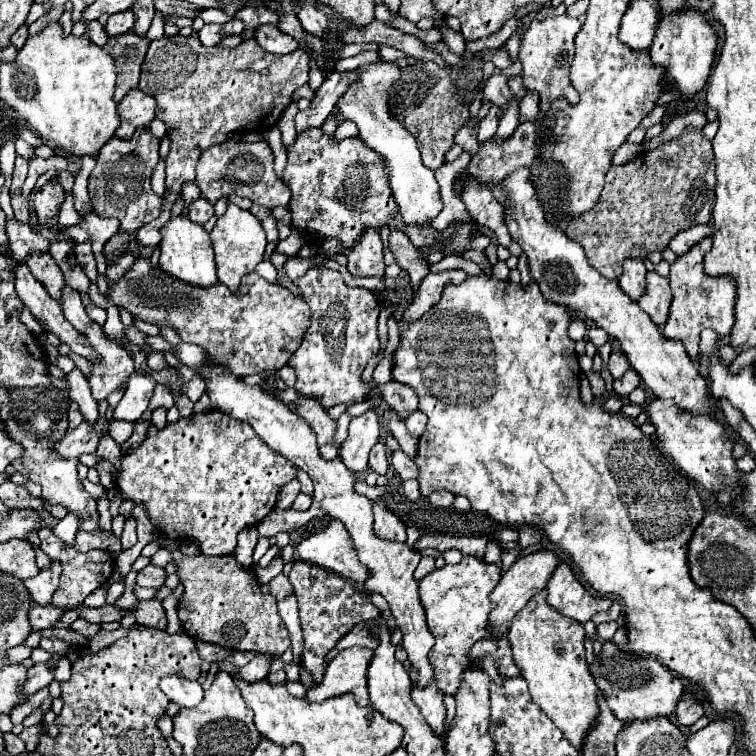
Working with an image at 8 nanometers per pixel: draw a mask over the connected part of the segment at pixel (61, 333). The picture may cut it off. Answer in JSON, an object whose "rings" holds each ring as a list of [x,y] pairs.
{"rings":[[[20,264],[14,272],[16,294],[24,302],[24,306],[36,316],[36,320],[40,320],[48,332],[54,332],[64,344],[68,344],[72,352],[84,358],[92,358],[92,348],[88,346],[88,342],[84,342],[84,338],[80,338],[80,334],[72,330],[72,324],[66,322],[60,304],[48,298],[48,292],[44,290],[44,286],[40,286],[40,282],[36,282],[36,278],[32,278],[26,264]]]}

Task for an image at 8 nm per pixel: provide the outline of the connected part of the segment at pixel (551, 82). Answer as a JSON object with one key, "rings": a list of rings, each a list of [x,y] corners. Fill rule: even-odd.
{"rings":[[[552,16],[544,20],[534,20],[526,34],[522,36],[520,60],[522,60],[522,78],[528,90],[540,94],[540,110],[548,112],[552,102],[566,98],[572,106],[578,102],[578,94],[570,82],[570,66],[574,62],[574,36],[580,30],[580,22],[568,16]]]}

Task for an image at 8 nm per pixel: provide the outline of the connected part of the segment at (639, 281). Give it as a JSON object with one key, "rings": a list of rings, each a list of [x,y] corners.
{"rings":[[[626,258],[624,266],[622,266],[622,276],[620,276],[620,288],[632,298],[638,300],[640,294],[644,292],[644,274],[646,274],[646,266],[642,262],[642,258]]]}

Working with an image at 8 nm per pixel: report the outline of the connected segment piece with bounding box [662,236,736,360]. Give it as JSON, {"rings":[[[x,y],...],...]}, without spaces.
{"rings":[[[702,238],[696,246],[692,246],[686,254],[678,256],[676,262],[670,264],[670,288],[674,292],[674,300],[670,306],[668,322],[662,328],[662,334],[672,340],[680,340],[686,352],[696,358],[700,332],[704,328],[716,330],[720,338],[728,336],[734,324],[734,304],[736,304],[736,282],[728,276],[708,276],[702,266],[704,254],[710,250],[710,238]]]}

